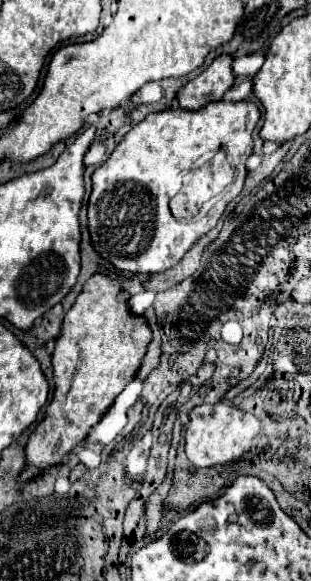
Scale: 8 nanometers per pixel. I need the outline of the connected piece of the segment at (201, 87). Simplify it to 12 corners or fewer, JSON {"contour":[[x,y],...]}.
{"contour":[[216,57],[178,91],[180,105],[196,111],[220,101],[236,79],[234,57]]}

